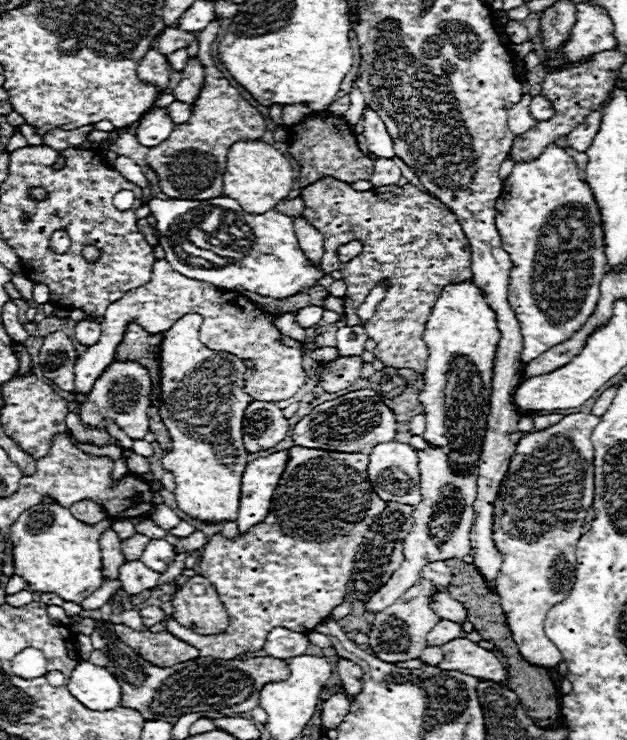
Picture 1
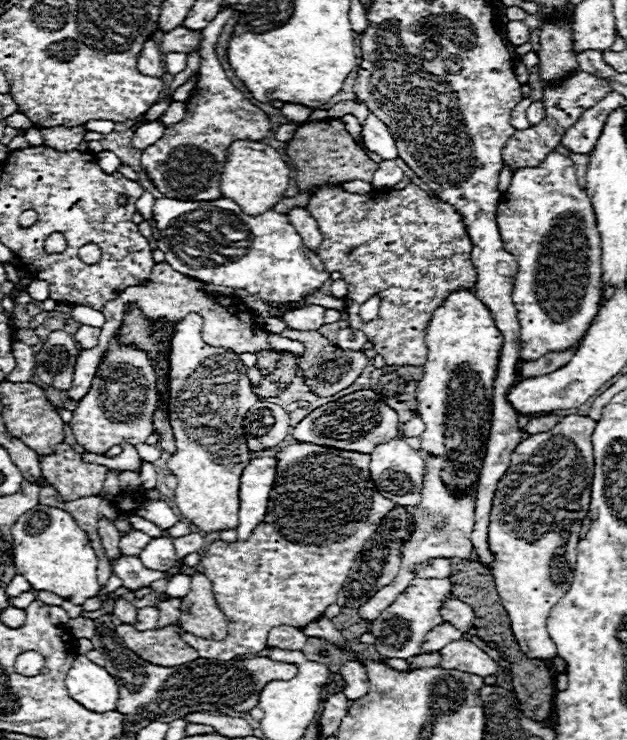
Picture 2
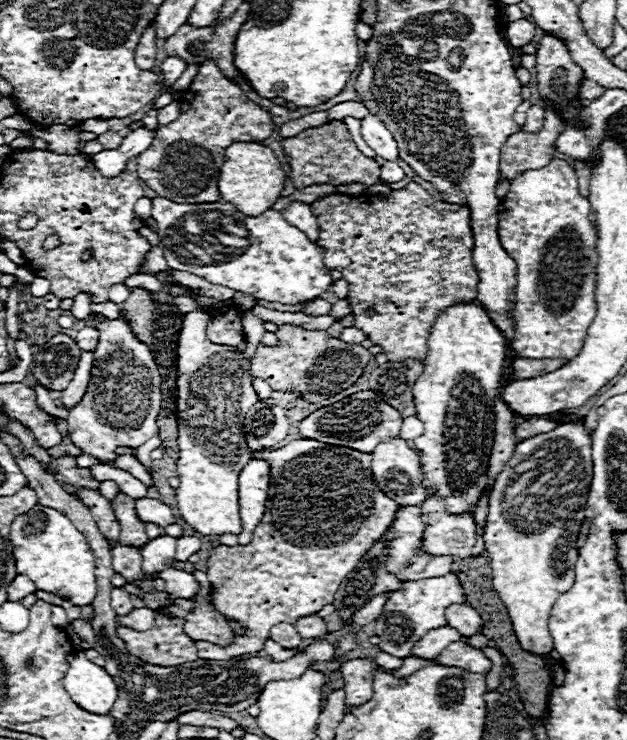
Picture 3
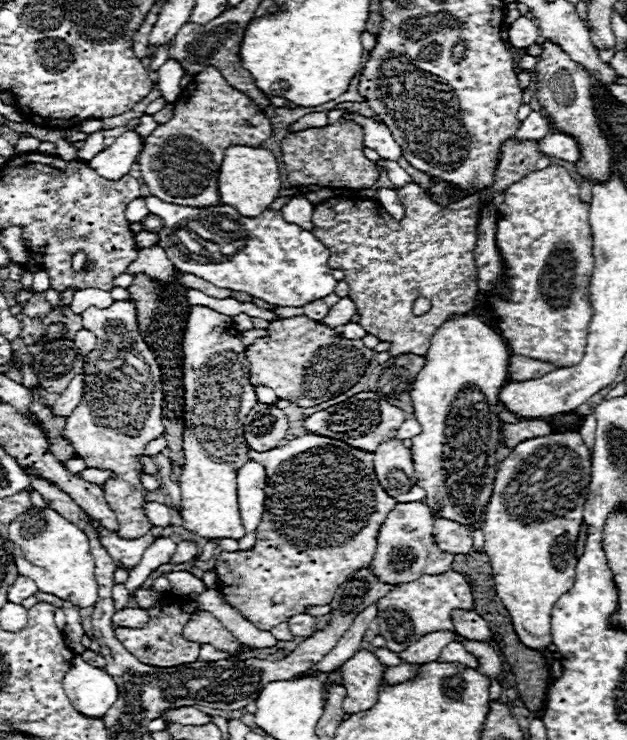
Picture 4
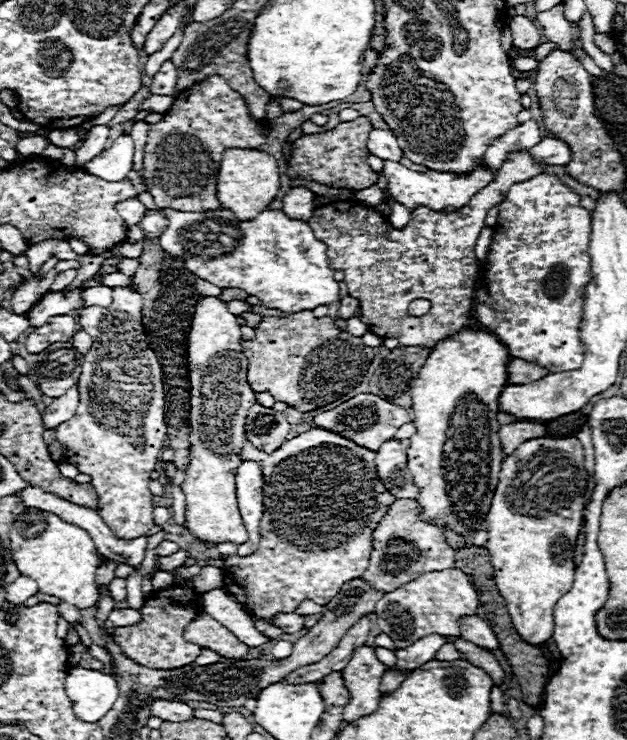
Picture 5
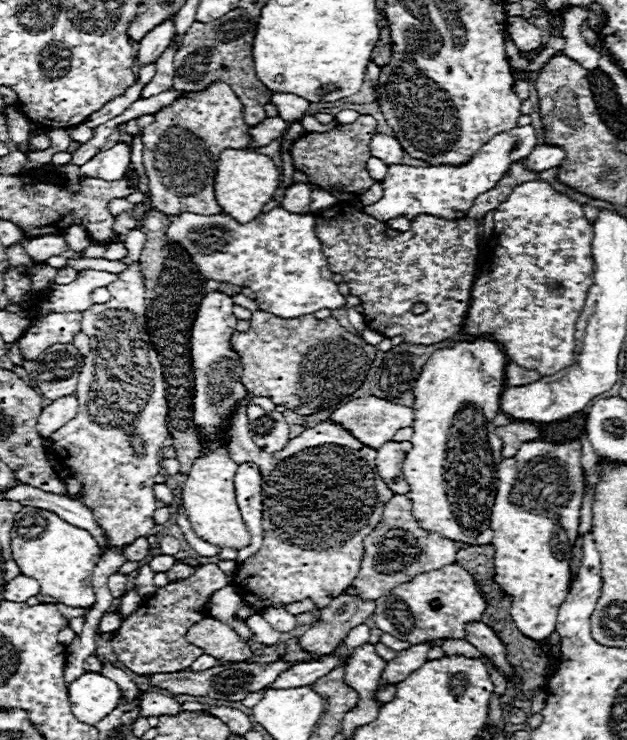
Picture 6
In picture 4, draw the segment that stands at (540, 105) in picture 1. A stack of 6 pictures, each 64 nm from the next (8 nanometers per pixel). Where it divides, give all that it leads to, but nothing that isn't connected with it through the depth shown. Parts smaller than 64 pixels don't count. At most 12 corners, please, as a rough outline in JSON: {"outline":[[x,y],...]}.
{"outline":[[540,112],[520,124],[514,140],[542,140],[548,120]]}

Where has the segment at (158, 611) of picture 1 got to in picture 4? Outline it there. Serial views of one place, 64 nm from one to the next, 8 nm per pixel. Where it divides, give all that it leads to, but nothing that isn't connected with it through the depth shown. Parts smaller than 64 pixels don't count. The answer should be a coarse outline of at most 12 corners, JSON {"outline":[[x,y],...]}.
{"outline":[[144,608],[114,612],[114,626],[142,628],[148,622]]}

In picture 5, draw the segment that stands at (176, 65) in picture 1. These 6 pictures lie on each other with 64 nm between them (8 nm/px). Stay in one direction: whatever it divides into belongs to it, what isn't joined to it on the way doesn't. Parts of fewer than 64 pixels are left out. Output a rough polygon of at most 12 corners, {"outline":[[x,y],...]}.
{"outline":[[166,60],[148,90],[152,94],[176,94],[176,66]]}

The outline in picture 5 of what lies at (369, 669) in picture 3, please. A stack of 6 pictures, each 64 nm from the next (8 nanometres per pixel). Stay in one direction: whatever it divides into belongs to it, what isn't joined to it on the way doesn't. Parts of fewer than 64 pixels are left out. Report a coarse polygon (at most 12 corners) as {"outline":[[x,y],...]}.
{"outline":[[372,646],[356,648],[342,670],[352,700],[344,722],[376,712],[386,666]]}

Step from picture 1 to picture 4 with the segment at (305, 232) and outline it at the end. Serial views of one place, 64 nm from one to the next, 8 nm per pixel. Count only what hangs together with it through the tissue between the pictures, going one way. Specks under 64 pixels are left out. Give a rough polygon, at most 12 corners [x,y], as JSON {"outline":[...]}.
{"outline":[[306,196],[290,198],[280,212],[286,220],[312,228],[314,204]]}

